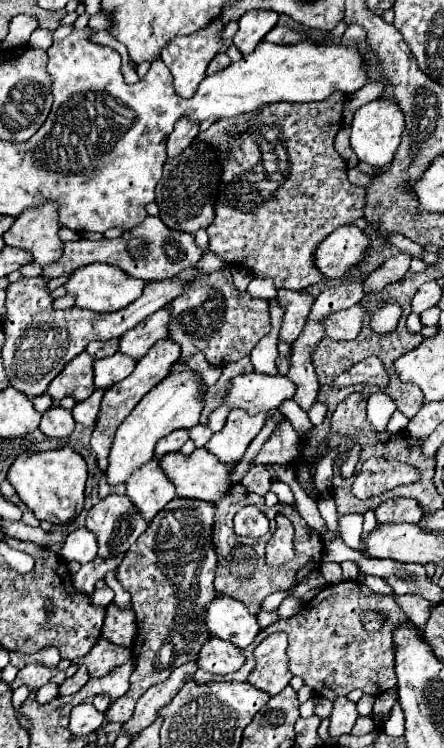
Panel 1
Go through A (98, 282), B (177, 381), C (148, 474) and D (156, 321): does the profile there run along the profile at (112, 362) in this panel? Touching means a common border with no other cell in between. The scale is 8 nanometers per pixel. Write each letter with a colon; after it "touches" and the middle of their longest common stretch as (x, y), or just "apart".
A: apart
B: apart
C: apart
D: touches (127, 356)

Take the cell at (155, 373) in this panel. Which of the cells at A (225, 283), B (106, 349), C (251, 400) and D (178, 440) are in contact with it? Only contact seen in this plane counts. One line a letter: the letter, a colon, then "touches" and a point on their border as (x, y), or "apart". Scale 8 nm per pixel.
A: touches (177, 344)
B: apart
C: apart
D: apart

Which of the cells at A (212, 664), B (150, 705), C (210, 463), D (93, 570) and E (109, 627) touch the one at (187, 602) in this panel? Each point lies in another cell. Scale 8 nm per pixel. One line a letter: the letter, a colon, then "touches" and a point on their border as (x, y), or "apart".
A: touches (203, 645)
B: touches (155, 685)
C: touches (195, 498)
D: touches (121, 561)
E: touches (135, 625)

